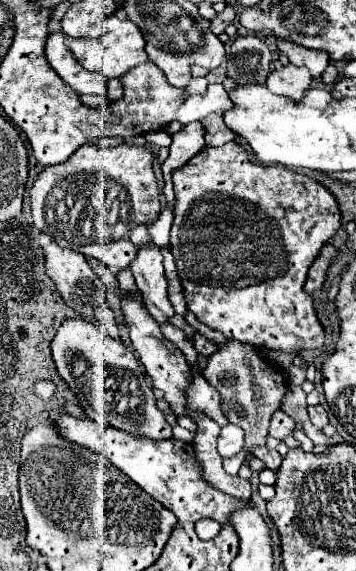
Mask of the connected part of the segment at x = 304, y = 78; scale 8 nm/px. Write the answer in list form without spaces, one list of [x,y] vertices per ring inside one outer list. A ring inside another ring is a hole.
[[[282,66],[280,70],[272,70],[268,76],[268,88],[274,94],[282,94],[282,96],[290,96],[294,100],[302,98],[302,94],[310,88],[310,72],[304,66]]]

